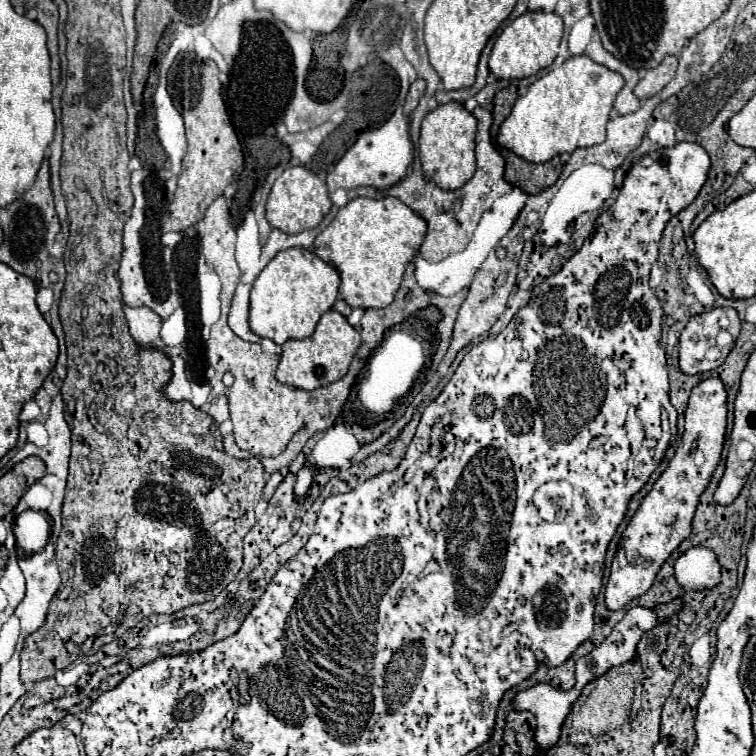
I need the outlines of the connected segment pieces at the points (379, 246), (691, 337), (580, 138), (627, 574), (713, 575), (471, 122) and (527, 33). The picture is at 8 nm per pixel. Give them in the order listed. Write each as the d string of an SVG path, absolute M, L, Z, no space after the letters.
M356 197L316 237L314 253L338 269L342 277L340 295L350 307L380 309L392 303L406 265L424 241L426 227L426 221L396 197Z
M712 309L700 315L694 315L688 325L680 333L680 371L686 375L708 373L724 363L730 353L728 347L718 347L722 353L720 357L708 357L708 351L716 347L716 335L722 331L720 319L728 317L728 333L738 337L740 333L740 317L736 309Z
M588 55L570 57L560 67L556 67L556 69L548 71L544 77L536 79L528 87L528 91L516 99L512 113L500 127L498 143L502 147L508 147L522 159L528 159L530 163L546 163L548 159L552 159L556 155L572 153L580 147L598 145L606 139L608 115L610 115L614 99L622 87L624 87L624 77L620 73L610 71L606 65L592 61Z
M708 377L692 389L684 413L686 431L682 443L676 449L676 455L668 463L666 471L658 477L652 491L638 507L614 555L612 573L606 585L608 609L622 609L632 599L644 595L650 589L662 563L690 535L690 525L698 505L698 497L708 487L710 477L720 463L720 453L726 435L726 413L728 413L726 403L728 403L728 393L718 377Z
M692 547L682 553L676 563L676 579L686 589L710 589L720 583L720 565L712 551L704 547Z
M458 101L438 105L422 121L420 131L420 159L422 171L428 181L434 181L440 189L458 189L472 179L476 171L474 157L474 137L476 137L476 117L466 111Z
M526 11L510 25L506 25L496 37L488 59L490 71L496 75L496 79L522 79L538 73L540 69L550 67L558 55L562 31L562 19L556 13Z

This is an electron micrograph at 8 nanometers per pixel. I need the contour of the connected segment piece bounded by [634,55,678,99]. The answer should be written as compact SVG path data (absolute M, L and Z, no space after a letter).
M666 55L664 61L658 67L648 69L646 75L638 81L638 85L634 87L634 95L638 99L648 99L648 97L656 95L674 77L676 67L678 67L678 57L676 55Z

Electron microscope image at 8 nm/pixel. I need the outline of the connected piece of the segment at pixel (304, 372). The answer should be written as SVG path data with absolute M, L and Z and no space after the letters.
M330 309L320 317L316 331L310 337L290 339L282 345L282 359L276 369L276 379L280 383L306 391L334 383L346 375L348 365L356 355L360 343L360 333L346 321L346 317L340 315L336 309Z

